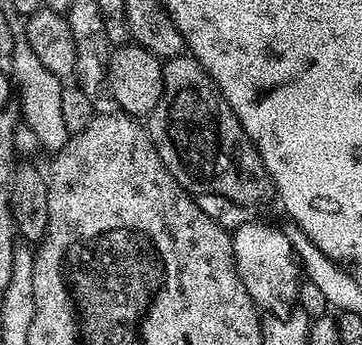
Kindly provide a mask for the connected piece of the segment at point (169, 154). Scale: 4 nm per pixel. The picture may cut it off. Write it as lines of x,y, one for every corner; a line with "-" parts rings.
189,55
171,57
162,67
162,94
160,103
148,114
148,132
164,167
190,192
191,195
211,193
224,195
236,203
253,207
266,196
271,196
270,176
252,143
244,131
238,116
232,107
223,99
222,93
214,85
214,80
204,71
196,58

